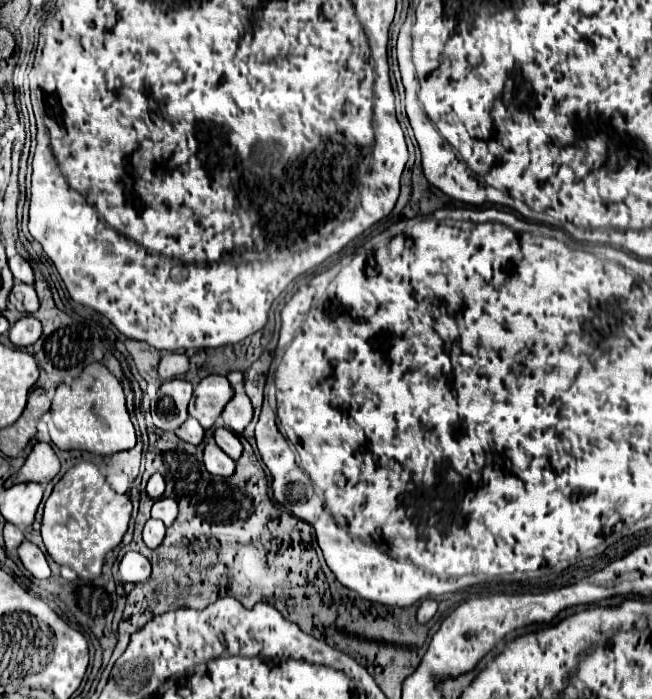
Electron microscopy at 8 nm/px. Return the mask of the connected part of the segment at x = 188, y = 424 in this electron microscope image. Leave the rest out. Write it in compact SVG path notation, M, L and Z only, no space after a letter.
M188 418L178 430L176 430L176 436L182 438L184 442L190 442L190 444L200 444L204 440L204 428L200 426L198 420L194 418Z

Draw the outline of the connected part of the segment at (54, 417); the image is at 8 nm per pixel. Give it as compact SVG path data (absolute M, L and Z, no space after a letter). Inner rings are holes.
M98 362L86 366L72 384L58 384L52 408L42 420L48 424L52 442L62 450L86 450L100 456L112 456L136 444L136 432L126 410L122 386L118 378Z

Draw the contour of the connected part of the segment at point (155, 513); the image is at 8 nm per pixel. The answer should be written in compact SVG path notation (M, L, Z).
M158 498L152 506L152 518L162 520L166 526L172 526L172 522L178 516L178 502L174 498Z

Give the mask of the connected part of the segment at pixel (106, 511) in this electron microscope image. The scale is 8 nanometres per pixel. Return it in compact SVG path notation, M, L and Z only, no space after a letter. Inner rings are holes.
M80 462L60 478L46 500L42 516L44 546L54 562L70 566L84 580L94 580L100 576L104 556L122 542L130 514L130 498L114 492L92 462Z

